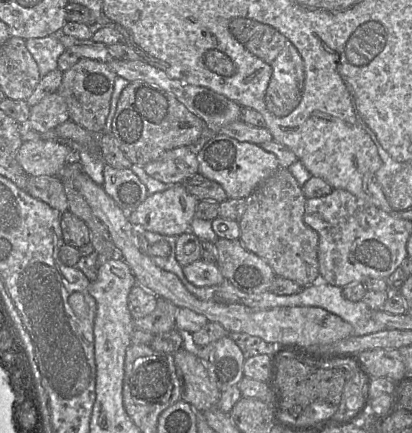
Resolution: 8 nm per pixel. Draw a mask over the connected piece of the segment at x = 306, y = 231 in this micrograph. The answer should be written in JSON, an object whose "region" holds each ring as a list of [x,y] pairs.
{"region":[[[279,167],[246,198],[246,210],[239,220],[239,239],[244,247],[265,260],[276,276],[292,280],[302,287],[316,283],[320,279],[318,263],[319,234],[304,221],[306,200],[302,187],[290,170]]]}

